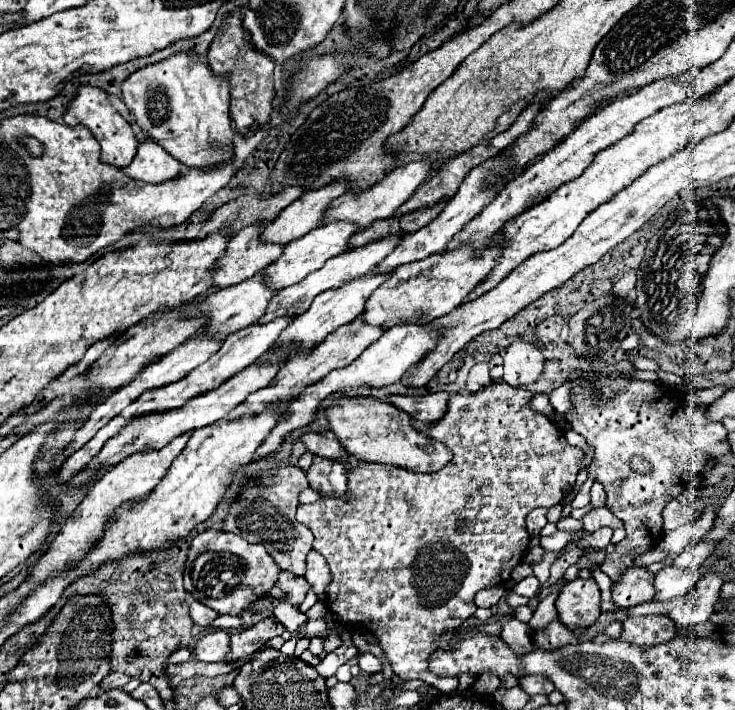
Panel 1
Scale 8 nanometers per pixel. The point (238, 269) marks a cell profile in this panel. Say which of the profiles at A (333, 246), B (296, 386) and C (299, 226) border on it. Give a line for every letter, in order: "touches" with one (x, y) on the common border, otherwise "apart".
A: touches (275, 259)
B: apart
C: touches (267, 243)

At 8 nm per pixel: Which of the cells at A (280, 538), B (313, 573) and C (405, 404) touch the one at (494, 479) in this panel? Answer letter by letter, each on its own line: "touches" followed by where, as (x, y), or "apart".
A: touches (304, 525)
B: touches (328, 569)
C: touches (444, 414)

